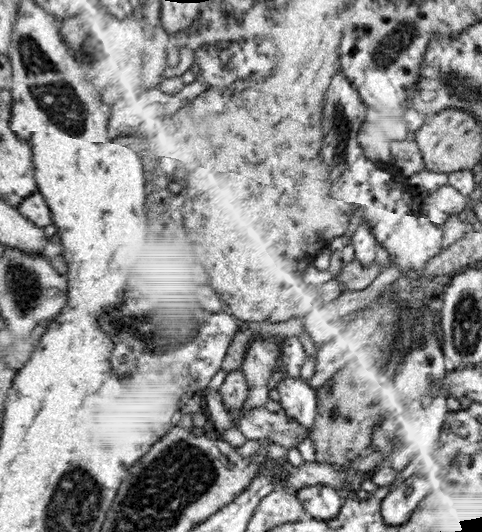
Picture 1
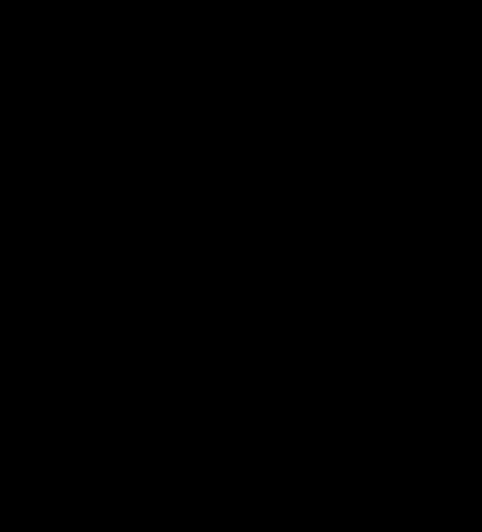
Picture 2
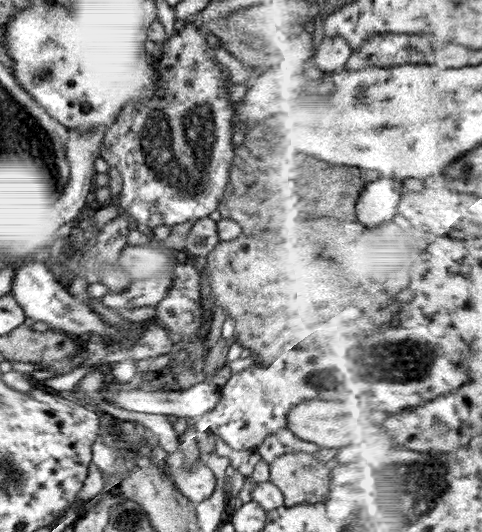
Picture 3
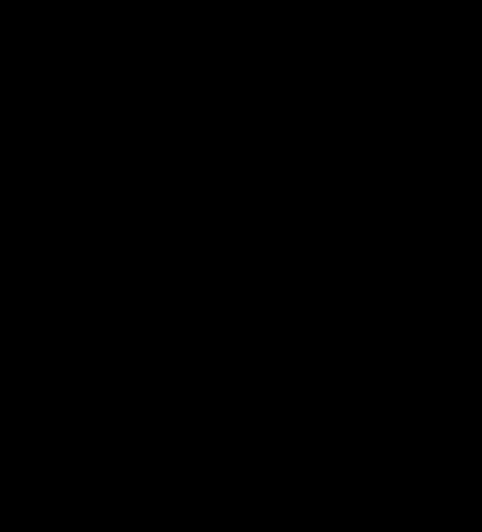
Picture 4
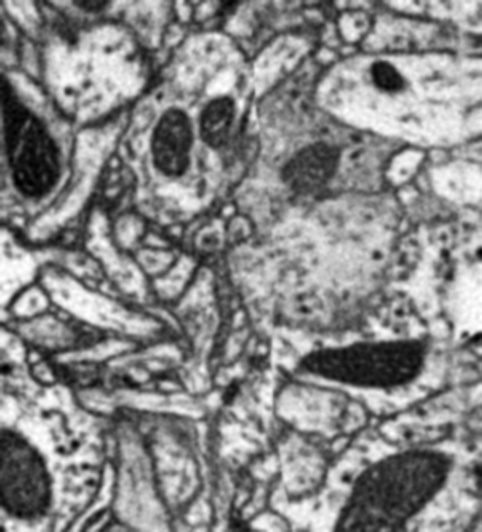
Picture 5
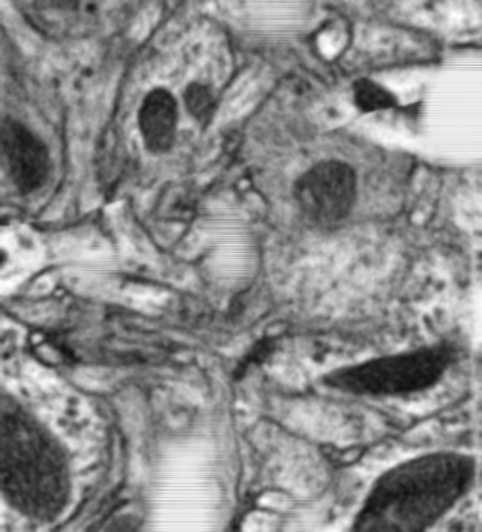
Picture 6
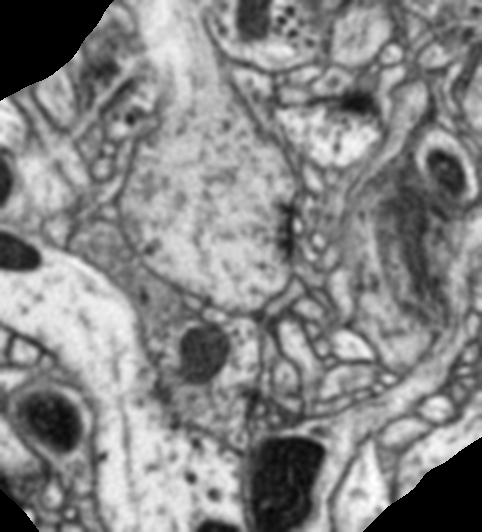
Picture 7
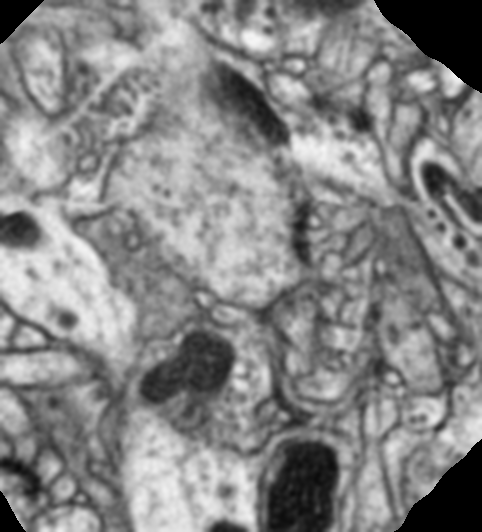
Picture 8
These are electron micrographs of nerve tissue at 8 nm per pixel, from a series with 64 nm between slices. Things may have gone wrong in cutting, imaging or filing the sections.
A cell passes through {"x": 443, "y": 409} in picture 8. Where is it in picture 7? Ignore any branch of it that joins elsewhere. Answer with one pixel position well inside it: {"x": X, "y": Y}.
{"x": 440, "y": 409}

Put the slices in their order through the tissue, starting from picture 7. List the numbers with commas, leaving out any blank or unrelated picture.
7, 1, 8, 3, 5, 6

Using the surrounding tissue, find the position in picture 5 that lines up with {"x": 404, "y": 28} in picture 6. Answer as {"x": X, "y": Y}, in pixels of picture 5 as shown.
{"x": 420, "y": 18}

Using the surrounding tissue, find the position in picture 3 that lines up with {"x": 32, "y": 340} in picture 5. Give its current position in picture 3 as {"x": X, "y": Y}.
{"x": 5, "y": 351}

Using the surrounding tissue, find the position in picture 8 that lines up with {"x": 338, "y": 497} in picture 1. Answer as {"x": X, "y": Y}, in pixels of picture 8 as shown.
{"x": 444, "y": 397}

